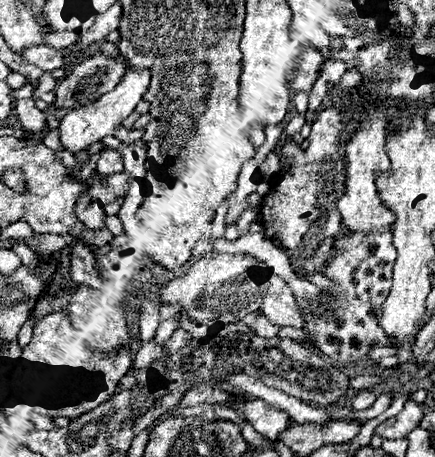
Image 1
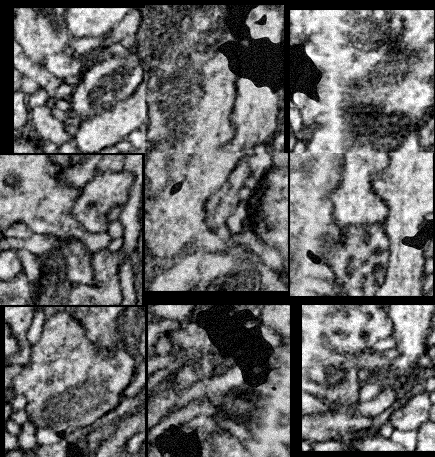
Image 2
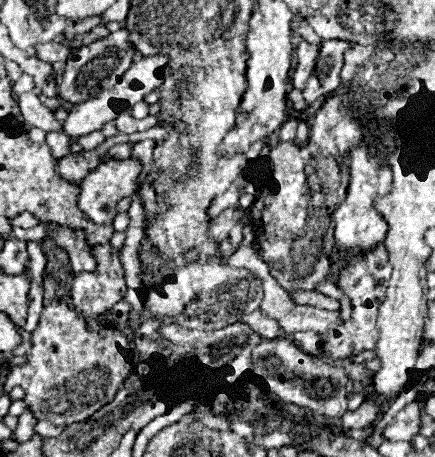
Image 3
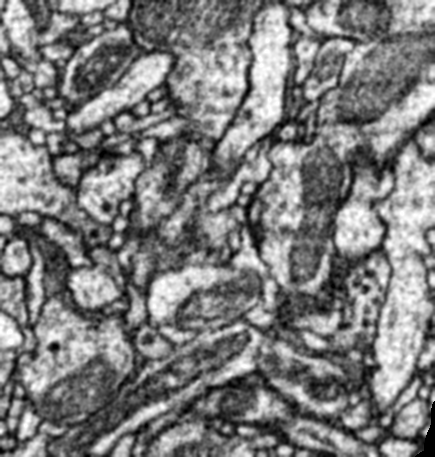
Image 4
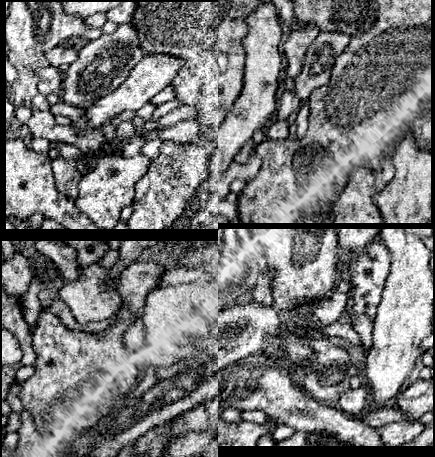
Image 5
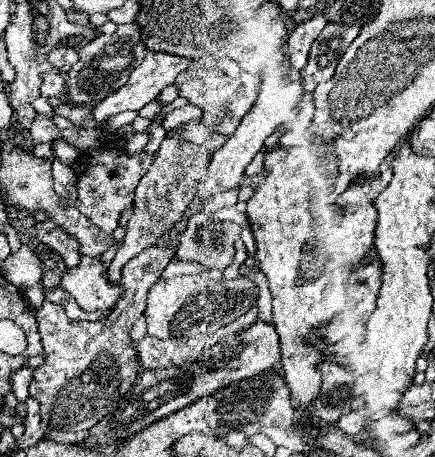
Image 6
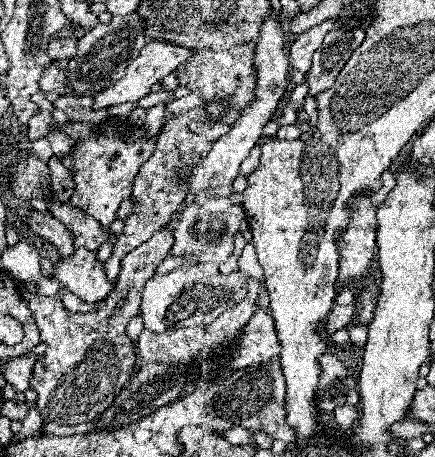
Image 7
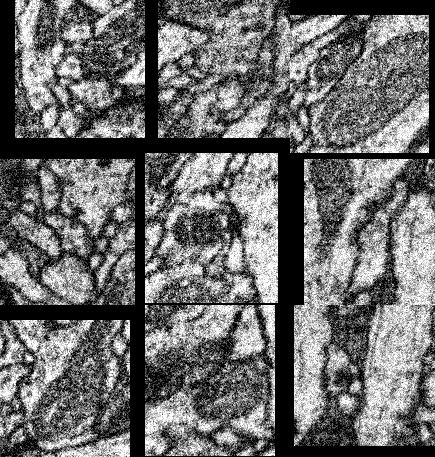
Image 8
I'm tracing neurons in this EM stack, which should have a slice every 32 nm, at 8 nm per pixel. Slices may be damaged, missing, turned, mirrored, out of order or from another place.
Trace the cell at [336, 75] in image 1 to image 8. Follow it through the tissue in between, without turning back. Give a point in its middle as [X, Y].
[328, 70]

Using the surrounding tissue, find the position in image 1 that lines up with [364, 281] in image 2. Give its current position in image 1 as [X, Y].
[370, 290]

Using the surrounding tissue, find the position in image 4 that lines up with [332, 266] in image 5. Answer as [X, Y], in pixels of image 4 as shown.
[330, 282]

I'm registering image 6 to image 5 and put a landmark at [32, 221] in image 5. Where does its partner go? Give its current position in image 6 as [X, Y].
[33, 223]

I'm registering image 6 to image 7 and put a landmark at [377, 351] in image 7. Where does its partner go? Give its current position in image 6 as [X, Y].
[373, 344]

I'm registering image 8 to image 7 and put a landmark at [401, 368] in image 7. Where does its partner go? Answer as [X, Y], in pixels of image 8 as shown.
[405, 357]

